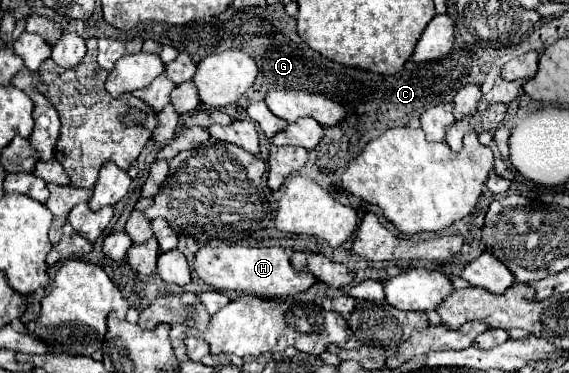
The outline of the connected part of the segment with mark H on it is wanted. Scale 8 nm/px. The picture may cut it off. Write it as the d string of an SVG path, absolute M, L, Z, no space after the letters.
M201 247L195 255L195 273L217 291L235 291L261 299L289 297L309 289L317 279L309 271L295 271L283 247Z

